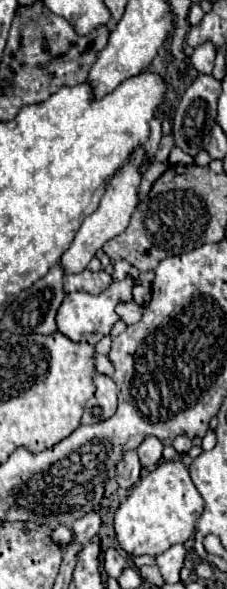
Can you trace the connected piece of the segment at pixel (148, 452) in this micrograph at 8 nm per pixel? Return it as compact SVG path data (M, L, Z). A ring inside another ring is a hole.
M147 437L139 447L137 447L137 455L141 461L141 467L145 469L153 469L159 461L161 461L161 451L163 445L157 437Z

